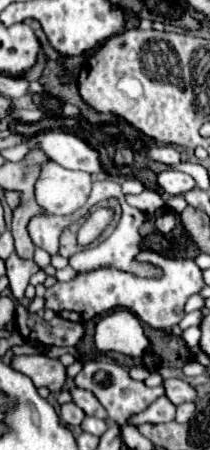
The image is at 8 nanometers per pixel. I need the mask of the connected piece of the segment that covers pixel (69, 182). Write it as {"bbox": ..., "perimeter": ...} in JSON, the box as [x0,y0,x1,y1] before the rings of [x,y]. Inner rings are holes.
{"bbox":[35,161,91,215],"perimeter":[[[53,161],[41,163],[39,181],[35,187],[37,203],[43,211],[53,215],[71,215],[85,205],[91,191],[91,175],[85,171],[71,171]]]}

